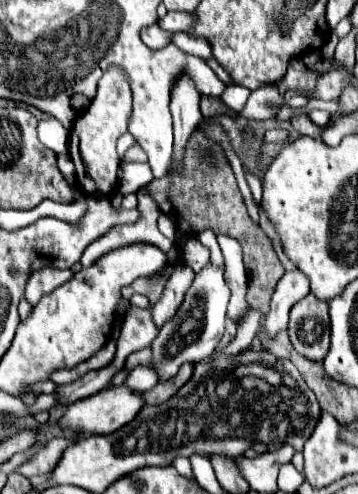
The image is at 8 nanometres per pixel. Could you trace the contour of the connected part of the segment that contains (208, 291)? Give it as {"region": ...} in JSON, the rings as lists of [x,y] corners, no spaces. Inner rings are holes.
{"region":[[[209,263],[199,275],[195,275],[195,281],[189,287],[189,293],[185,295],[185,301],[177,315],[161,327],[159,335],[151,343],[151,367],[155,369],[159,381],[169,381],[171,377],[175,377],[183,363],[205,361],[205,357],[211,357],[215,353],[215,347],[225,329],[227,303],[229,289],[223,279],[223,269],[217,269]]]}

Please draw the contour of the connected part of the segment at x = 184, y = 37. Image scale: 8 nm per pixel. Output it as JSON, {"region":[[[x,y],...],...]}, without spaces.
{"region":[[[175,33],[173,37],[173,45],[177,45],[181,51],[189,53],[189,55],[195,55],[199,59],[211,59],[213,53],[209,49],[209,41],[205,41],[205,37],[193,37],[189,33]]]}

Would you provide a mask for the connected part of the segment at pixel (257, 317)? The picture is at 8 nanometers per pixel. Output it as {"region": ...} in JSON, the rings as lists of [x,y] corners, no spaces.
{"region":[[[257,309],[249,311],[249,317],[245,317],[245,321],[241,321],[241,325],[237,325],[237,335],[235,339],[221,351],[221,353],[239,353],[241,349],[247,349],[261,325],[261,313]]]}

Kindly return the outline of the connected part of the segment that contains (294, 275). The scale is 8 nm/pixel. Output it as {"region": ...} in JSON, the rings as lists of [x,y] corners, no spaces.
{"region":[[[293,269],[287,271],[281,281],[277,283],[277,289],[271,299],[271,311],[265,317],[265,329],[269,335],[275,335],[281,329],[287,329],[289,323],[289,311],[291,307],[301,301],[305,295],[309,295],[309,279],[303,271]]]}

